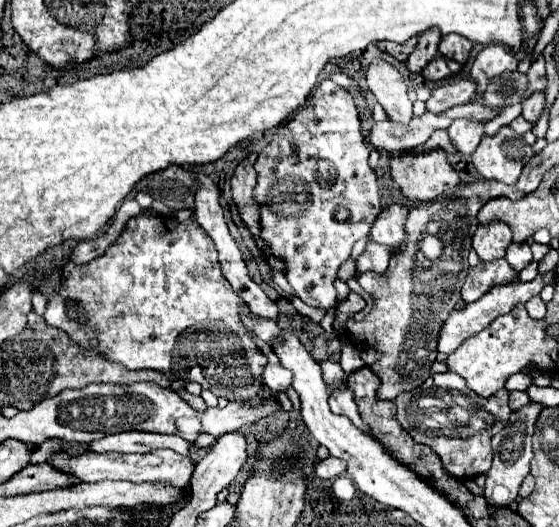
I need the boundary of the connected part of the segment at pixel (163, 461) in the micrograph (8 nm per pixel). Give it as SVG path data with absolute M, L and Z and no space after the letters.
M154 449L150 453L84 453L80 457L70 457L66 453L58 453L50 459L62 471L70 471L70 475L78 477L80 481L102 481L102 479L120 479L132 483L146 483L146 481L168 481L174 485L186 485L194 471L194 461L182 457L170 449Z

